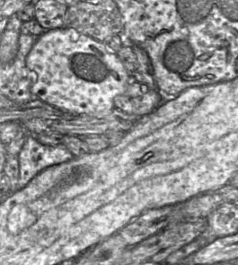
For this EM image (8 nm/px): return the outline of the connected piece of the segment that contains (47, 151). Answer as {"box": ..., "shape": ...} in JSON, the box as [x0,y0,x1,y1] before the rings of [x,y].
{"box":[17,135,73,190],"shape":[[[29,135],[18,154],[19,179],[17,190],[23,189],[46,168],[70,161],[73,158],[72,153],[62,144],[56,146],[43,145],[34,135]]]}

